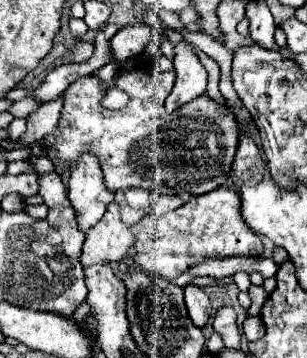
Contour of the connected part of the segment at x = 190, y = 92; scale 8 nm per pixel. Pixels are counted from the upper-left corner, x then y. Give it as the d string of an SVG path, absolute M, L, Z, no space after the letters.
M179 42L175 46L173 66L175 66L177 78L175 78L175 86L165 102L165 110L169 114L175 112L179 106L191 102L193 98L201 96L207 86L207 70L185 42Z

